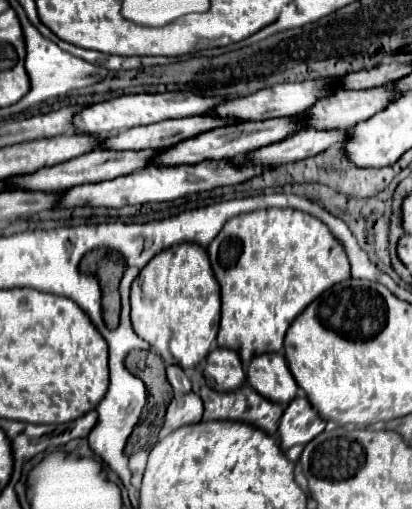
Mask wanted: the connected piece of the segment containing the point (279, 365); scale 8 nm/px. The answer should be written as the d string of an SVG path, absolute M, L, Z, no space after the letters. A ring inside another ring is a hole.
M280 352L256 356L256 360L248 366L246 378L250 386L260 392L260 396L274 400L276 404L290 402L298 392L298 384L286 364L284 354Z

